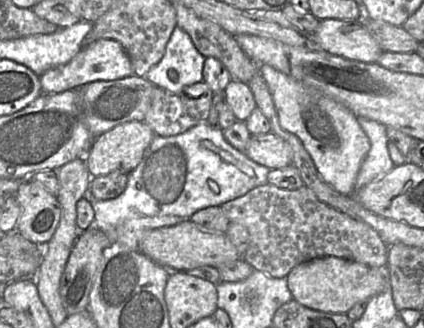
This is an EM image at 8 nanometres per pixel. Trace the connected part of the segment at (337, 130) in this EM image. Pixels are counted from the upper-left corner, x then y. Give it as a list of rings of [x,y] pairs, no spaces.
[[[262,64],[258,67],[273,99],[280,126],[302,141],[326,183],[343,195],[353,196],[358,172],[371,147],[357,117],[343,104],[309,91],[300,82],[272,66]]]

